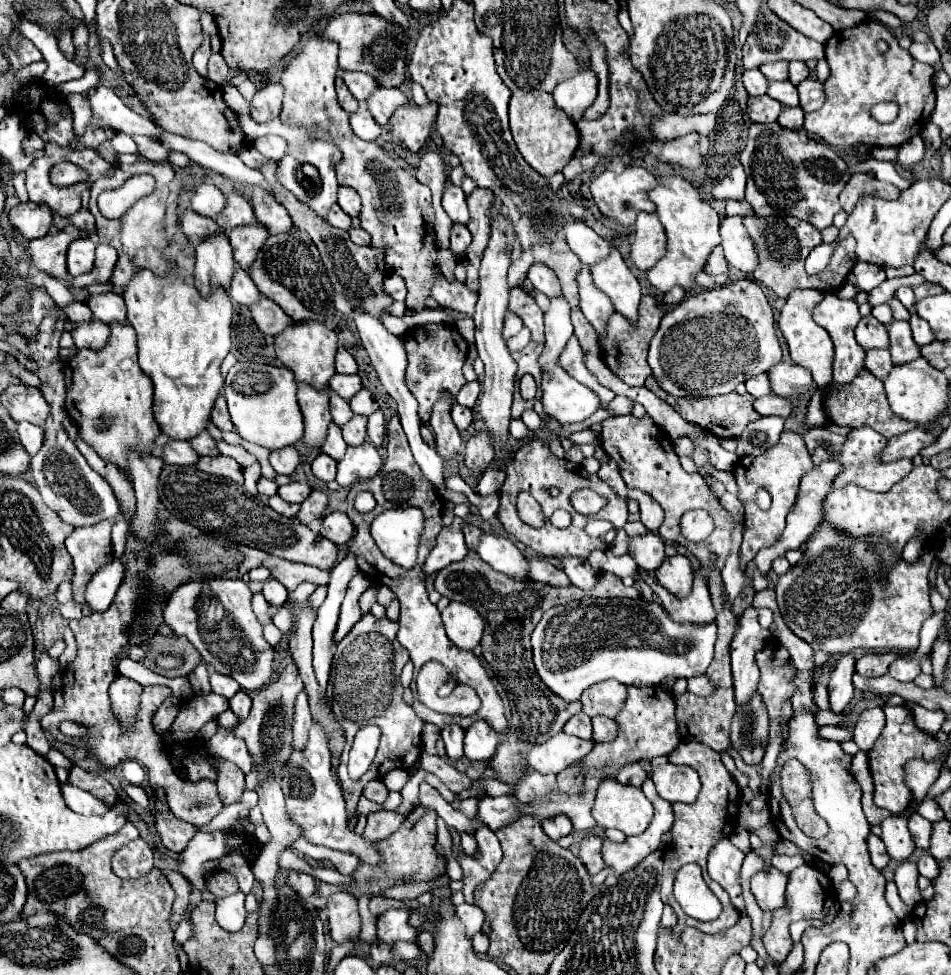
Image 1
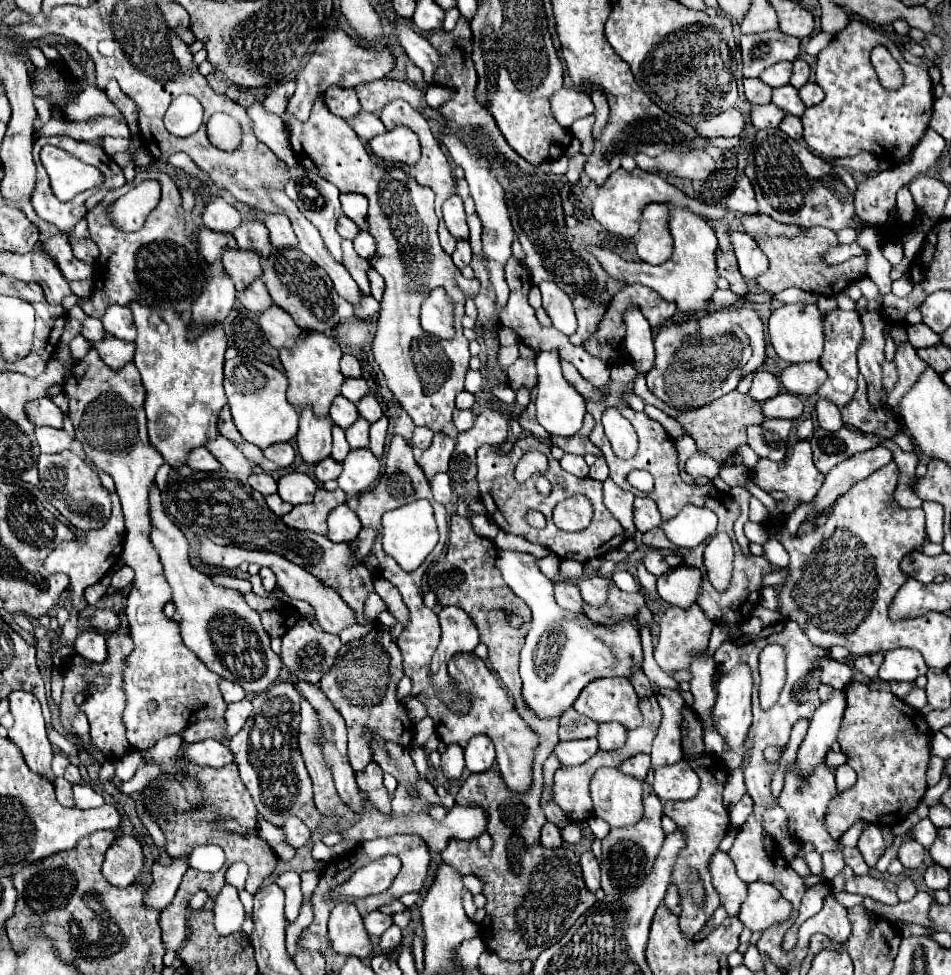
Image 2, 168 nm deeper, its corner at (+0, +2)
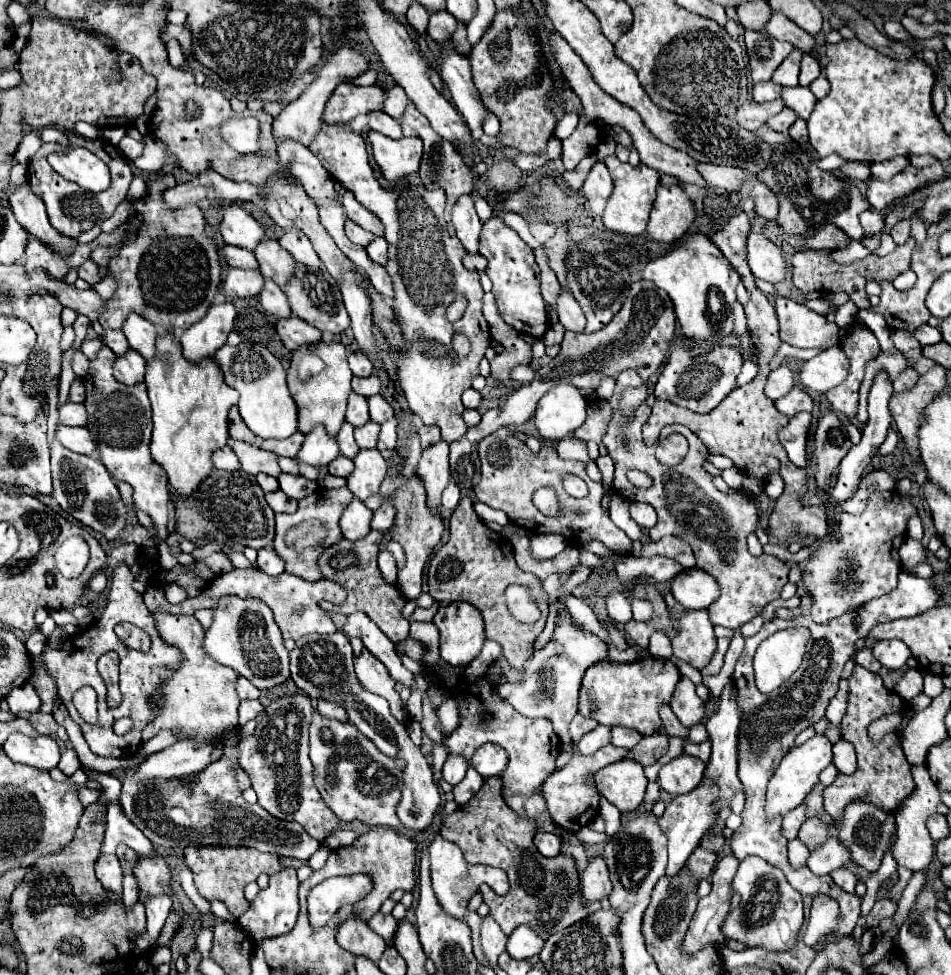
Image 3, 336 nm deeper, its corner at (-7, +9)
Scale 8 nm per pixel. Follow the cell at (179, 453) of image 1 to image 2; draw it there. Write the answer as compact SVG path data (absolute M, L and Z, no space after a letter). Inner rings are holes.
M197 448L189 454L187 458L187 464L193 468L193 470L203 470L203 472L215 472L221 468L219 460L205 448Z

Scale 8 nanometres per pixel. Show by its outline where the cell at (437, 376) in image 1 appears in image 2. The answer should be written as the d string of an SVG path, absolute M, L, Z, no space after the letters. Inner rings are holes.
M323 96L315 100L307 122L287 120L291 146L299 158L307 156L319 176L339 188L339 192L357 192L369 200L369 232L377 242L377 254L371 266L385 280L385 294L377 318L373 354L387 378L389 390L395 394L403 410L417 426L427 426L433 432L457 436L451 414L455 396L463 392L465 374L469 368L469 340L463 336L461 318L465 314L465 294L455 282L457 266L441 248L437 238L437 216L433 210L435 194L427 186L419 186L401 168L381 168L373 162L365 146L359 142L353 128L323 106ZM443 286L457 302L455 306L455 338L441 340L427 334L419 324L419 310L429 292Z

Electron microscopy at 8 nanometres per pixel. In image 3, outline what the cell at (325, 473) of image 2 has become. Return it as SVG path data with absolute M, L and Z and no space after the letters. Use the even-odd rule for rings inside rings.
M338 455L334 461L330 461L330 465L328 465L328 473L330 475L338 475L338 477L348 477L350 473L352 473L352 469L354 469L354 463L352 463L352 459L348 459L348 457L344 457L344 455Z

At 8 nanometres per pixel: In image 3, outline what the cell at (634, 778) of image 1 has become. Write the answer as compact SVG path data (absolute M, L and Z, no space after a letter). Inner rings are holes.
M656 733L650 737L642 737L642 741L630 751L630 757L640 765L654 765L668 749L668 737L664 733Z

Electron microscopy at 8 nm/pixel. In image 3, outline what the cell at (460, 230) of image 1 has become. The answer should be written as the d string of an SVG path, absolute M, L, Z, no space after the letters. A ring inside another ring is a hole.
M468 253L468 255L464 257L464 267L482 271L482 269L486 267L486 257L482 257L480 253Z

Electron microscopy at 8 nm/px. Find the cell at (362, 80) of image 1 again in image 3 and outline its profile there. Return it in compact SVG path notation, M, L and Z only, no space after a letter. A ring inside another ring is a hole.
M394 85L384 91L384 113L388 113L390 117L400 119L406 103L408 103L408 97L400 85Z

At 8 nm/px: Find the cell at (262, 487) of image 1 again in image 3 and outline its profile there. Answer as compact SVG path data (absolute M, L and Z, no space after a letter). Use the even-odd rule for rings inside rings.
M258 473L258 475L256 475L256 481L258 481L258 485L262 487L264 493L268 493L268 491L278 491L278 489L280 489L278 479L276 479L276 477L270 477L270 475L266 475L266 473Z

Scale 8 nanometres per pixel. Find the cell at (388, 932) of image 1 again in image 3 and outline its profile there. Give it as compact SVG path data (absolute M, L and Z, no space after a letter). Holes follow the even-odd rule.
M374 913L372 917L370 917L370 921L368 921L368 925L382 937L382 939L392 939L394 937L394 933L396 933L396 919L392 917L392 915L384 915L384 913Z

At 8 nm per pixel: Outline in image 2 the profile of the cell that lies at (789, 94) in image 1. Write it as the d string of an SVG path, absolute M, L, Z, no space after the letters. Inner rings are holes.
M789 84L773 88L773 104L779 106L781 110L785 110L787 114L793 114L793 116L801 116L805 110L803 100L799 98L799 92Z

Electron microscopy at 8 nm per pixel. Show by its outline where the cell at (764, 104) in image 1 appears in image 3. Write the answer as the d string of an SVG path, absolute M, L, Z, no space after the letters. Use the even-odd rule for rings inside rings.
M784 107L780 113L776 113L774 117L768 119L768 125L774 129L774 131L788 131L790 125L796 121L796 113L788 107Z

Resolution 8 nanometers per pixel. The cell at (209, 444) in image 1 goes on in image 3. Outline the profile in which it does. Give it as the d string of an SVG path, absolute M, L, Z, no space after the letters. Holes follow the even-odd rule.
M228 439L228 445L236 453L240 465L242 465L242 470L246 473L250 473L250 475L266 473L266 475L274 475L274 477L278 477L282 473L274 453L264 451L260 447L244 443L244 441L234 441L234 439Z

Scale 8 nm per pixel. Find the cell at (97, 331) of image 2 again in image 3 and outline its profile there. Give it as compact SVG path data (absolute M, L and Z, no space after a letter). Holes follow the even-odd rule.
M104 329L102 341L104 341L116 355L120 355L122 351L126 351L126 347L128 347L128 341L126 341L126 337L122 335L120 329Z

